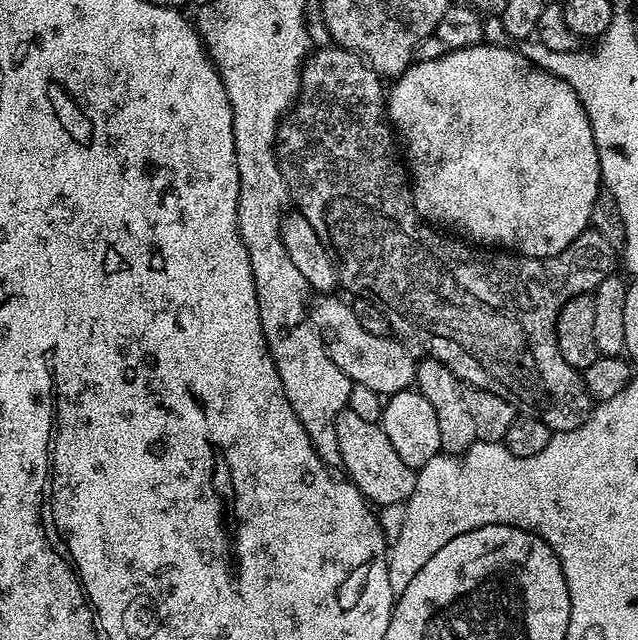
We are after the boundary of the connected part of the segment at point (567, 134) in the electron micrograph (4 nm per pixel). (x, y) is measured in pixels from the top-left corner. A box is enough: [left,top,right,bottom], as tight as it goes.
[387,43,603,257]

